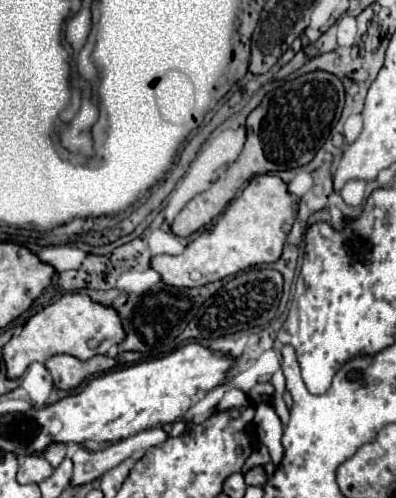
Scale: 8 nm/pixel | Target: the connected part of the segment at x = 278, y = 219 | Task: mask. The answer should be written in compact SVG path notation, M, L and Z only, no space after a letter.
M254 176L244 192L236 200L232 200L220 214L220 220L216 220L214 226L204 230L194 242L190 242L182 254L154 256L150 260L150 266L162 276L166 284L194 288L222 280L250 266L272 264L282 254L296 214L298 198L292 198L292 194L288 194L286 184L278 176Z

